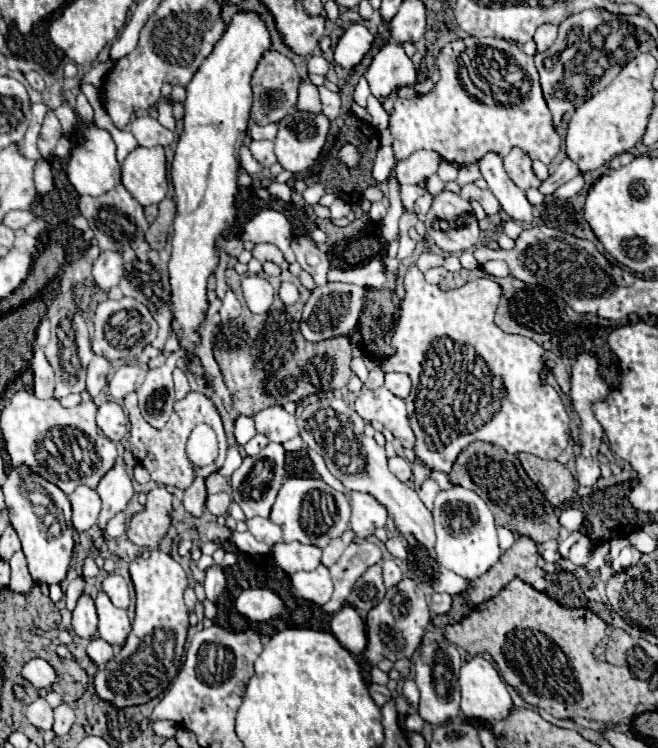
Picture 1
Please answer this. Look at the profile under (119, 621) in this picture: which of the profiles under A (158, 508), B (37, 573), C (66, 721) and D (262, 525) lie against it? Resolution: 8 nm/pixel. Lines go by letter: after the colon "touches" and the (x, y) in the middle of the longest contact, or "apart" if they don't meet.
A: apart
B: apart
C: apart
D: apart

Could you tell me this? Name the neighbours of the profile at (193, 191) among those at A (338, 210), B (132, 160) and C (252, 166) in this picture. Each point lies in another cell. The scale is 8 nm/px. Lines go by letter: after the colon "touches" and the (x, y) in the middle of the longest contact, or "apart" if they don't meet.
A: apart
B: touches (169, 181)
C: touches (238, 158)

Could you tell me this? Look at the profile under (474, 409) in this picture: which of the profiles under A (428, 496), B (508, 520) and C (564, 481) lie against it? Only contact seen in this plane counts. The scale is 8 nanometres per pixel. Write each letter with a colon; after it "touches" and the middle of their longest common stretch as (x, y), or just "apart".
A: touches (423, 483)
B: touches (483, 442)
C: touches (537, 456)

